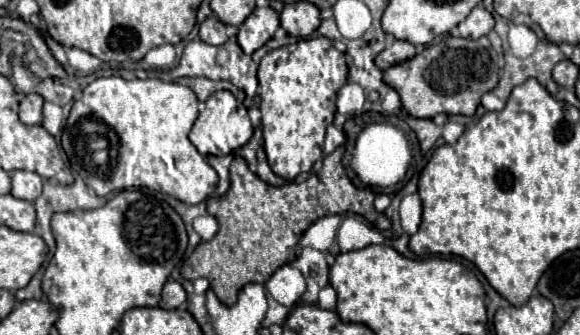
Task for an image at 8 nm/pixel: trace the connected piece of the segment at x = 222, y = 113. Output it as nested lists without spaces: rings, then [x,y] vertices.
[[[227,90],[215,92],[213,96],[209,96],[209,100],[205,104],[207,104],[205,110],[199,114],[199,118],[195,120],[195,124],[189,132],[189,140],[199,150],[199,154],[227,156],[233,150],[237,150],[249,142],[249,138],[253,136],[253,128],[251,128],[247,108],[241,102],[237,102],[237,98],[231,92],[227,92]]]

